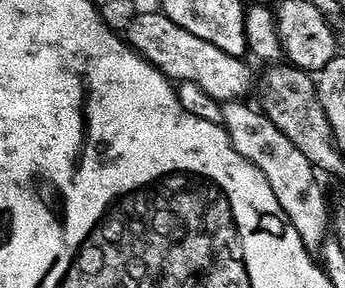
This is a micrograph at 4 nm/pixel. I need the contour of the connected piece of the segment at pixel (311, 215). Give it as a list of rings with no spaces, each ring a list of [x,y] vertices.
[[[247,101],[222,104],[222,124],[229,133],[229,141],[233,141],[233,149],[237,149],[241,157],[265,173],[265,181],[269,181],[277,205],[281,205],[285,217],[289,217],[307,250],[318,252],[329,235],[329,203],[327,207],[327,199],[319,188],[320,176],[305,153],[301,153],[301,149],[297,149],[297,145],[293,145],[293,141],[289,141],[289,137],[285,137],[285,133],[281,133],[281,129],[277,129],[262,110],[251,108],[249,104]]]

